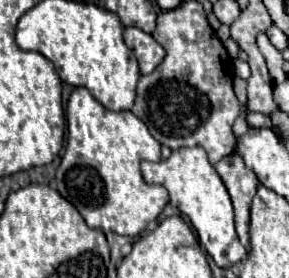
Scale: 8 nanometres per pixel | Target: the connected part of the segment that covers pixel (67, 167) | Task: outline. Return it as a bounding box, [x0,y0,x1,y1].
[55,87,169,237]

